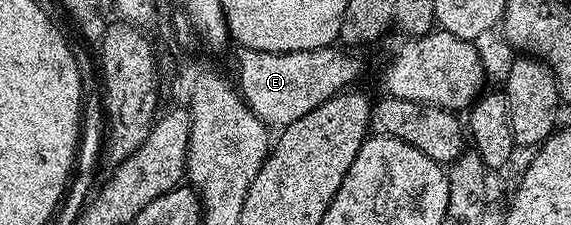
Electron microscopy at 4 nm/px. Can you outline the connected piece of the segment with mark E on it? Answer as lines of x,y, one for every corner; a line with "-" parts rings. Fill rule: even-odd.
338,47
313,49
312,51
292,51
291,53
261,53
255,49
239,48
234,57
234,73
238,76
236,88
248,103
250,110
259,117
267,127
285,127
304,119
308,111
316,111
320,103
332,99
355,84
354,80
362,73
362,65
354,57
341,53

